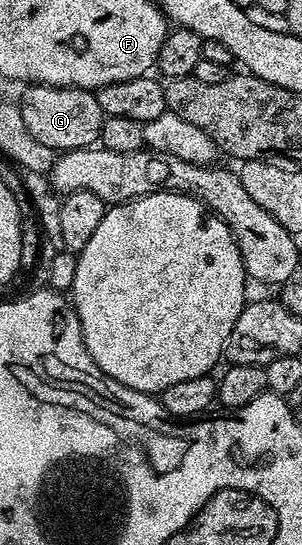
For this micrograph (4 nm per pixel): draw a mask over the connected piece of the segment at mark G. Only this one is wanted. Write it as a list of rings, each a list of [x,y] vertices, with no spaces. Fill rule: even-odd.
[[[30,84],[24,89],[26,92],[19,99],[19,107],[23,114],[23,126],[43,146],[51,146],[58,153],[70,152],[76,148],[92,148],[100,141],[101,127],[106,114],[99,106],[96,95],[87,88],[56,88],[46,84]]]

